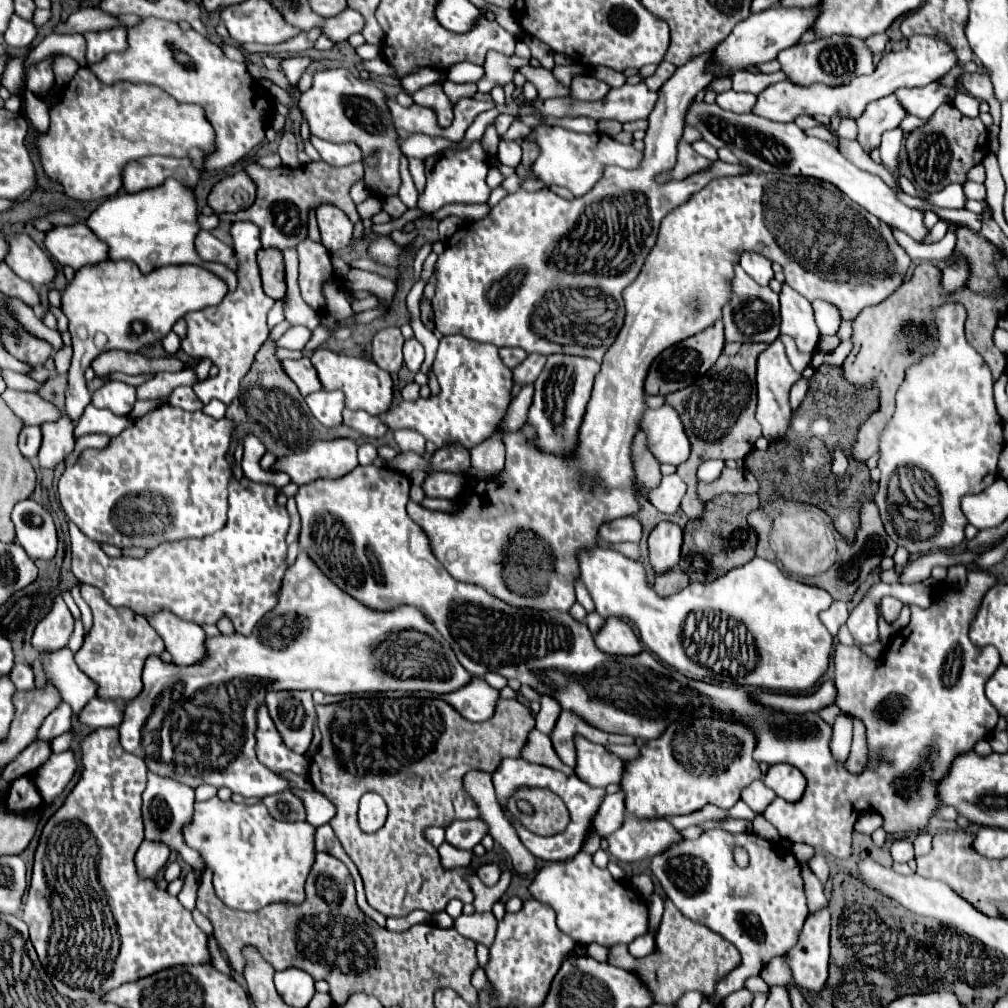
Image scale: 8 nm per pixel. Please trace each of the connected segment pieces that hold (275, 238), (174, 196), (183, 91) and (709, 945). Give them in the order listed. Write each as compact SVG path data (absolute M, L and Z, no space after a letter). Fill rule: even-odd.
M324 160L320 162L310 162L306 166L298 168L288 168L288 166L278 166L278 168L264 168L260 164L248 164L246 172L254 180L258 194L256 202L240 212L230 214L230 222L234 220L250 220L254 222L260 232L262 232L262 246L264 248L278 248L286 250L290 246L298 246L308 234L308 210L318 208L322 204L334 204L342 208L346 214L350 214L352 224L360 220L356 212L356 204L352 202L348 190L350 186L364 176L364 168L360 162L336 168L326 164Z
M168 178L158 188L142 190L138 194L120 192L114 198L108 198L92 212L88 226L100 240L110 246L112 260L132 260L144 274L160 268L162 264L197 264L226 281L229 291L236 290L238 278L234 272L220 263L204 262L196 254L194 240L200 232L196 194L192 188L174 178Z
M142 18L140 24L126 28L126 42L128 48L124 52L108 54L102 62L90 66L90 70L106 84L120 80L156 84L178 102L200 104L216 130L216 152L206 156L206 170L222 170L236 164L266 138L262 116L272 110L270 96L250 78L246 66L228 60L220 46L192 28L180 30L176 22L160 18Z
M664 898L664 914L656 934L656 950L652 954L644 958L634 958L628 952L628 946L608 948L608 964L638 974L638 978L652 992L654 1002L664 1006L674 1004L684 994L684 990L698 990L704 996L714 994L714 986L718 978L726 978L726 974L730 974L730 970L734 970L740 962L740 954L730 942L726 942L722 936L714 934L706 926L698 922L690 922L668 900L670 898Z

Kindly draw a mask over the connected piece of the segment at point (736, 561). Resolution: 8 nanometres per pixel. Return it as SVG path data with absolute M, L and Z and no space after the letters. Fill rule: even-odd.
M720 494L706 504L706 512L700 520L690 520L684 528L684 544L680 570L684 570L692 582L710 582L726 574L732 568L744 566L754 558L758 544L756 530L748 524L746 516L758 508L758 496L744 494Z

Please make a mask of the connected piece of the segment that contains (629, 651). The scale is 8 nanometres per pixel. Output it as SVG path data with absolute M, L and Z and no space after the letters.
M608 618L604 628L594 636L594 640L596 640L596 646L606 654L634 656L644 650L644 646L634 636L632 628L620 618Z

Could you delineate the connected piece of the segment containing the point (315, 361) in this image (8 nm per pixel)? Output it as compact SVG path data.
M318 348L312 354L312 366L318 372L318 378L324 386L324 390L342 390L346 394L346 408L350 410L364 410L368 414L380 414L386 412L392 404L392 378L386 370L378 368L372 360L362 356L346 356L336 354L330 350Z

